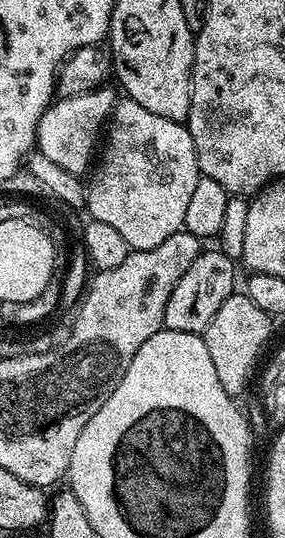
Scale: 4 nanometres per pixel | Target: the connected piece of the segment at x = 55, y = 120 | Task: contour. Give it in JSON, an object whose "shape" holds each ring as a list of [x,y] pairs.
{"shape":[[[109,85],[97,87],[94,91],[66,95],[50,103],[37,126],[36,150],[41,151],[43,157],[55,161],[55,165],[67,169],[67,173],[84,176],[84,171],[88,172],[94,162],[103,128],[108,124],[119,99],[118,92],[113,92],[111,88]]]}

